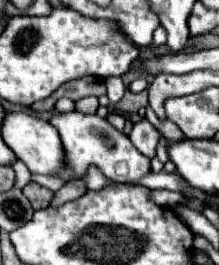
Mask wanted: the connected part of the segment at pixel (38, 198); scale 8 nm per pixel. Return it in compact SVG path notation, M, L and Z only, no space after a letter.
M30 181L30 183L24 187L24 195L28 195L28 199L32 199L32 207L38 211L38 209L50 207L50 201L52 201L52 197L54 197L54 191L48 191L48 189L40 187L38 183Z

